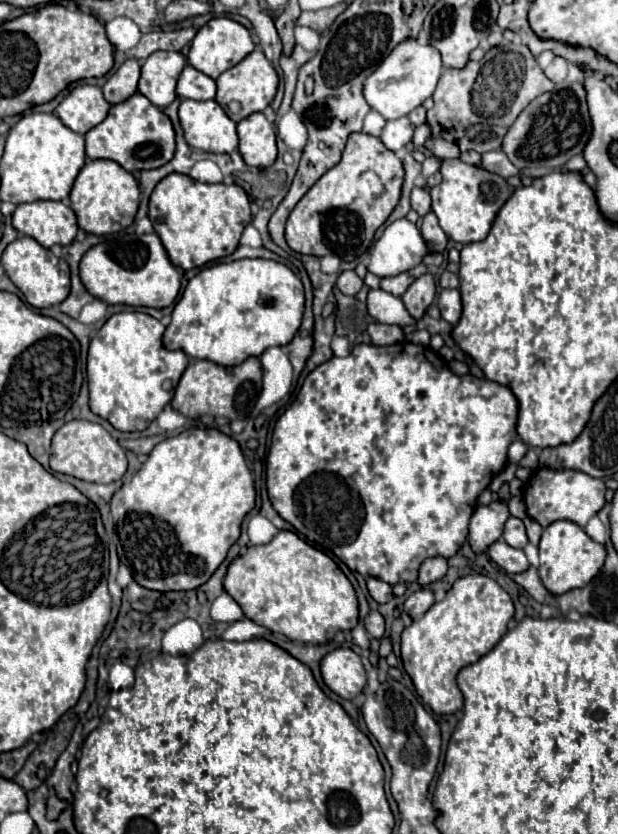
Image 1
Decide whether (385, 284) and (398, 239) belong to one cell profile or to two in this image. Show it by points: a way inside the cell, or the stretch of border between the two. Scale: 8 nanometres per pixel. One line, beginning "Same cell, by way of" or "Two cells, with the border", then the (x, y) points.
Two cells, with the border (381, 279), (392, 276), (398, 276), (398, 274), (409, 272), (412, 268), (415, 268), (416, 266), (419, 266), (422, 263)

